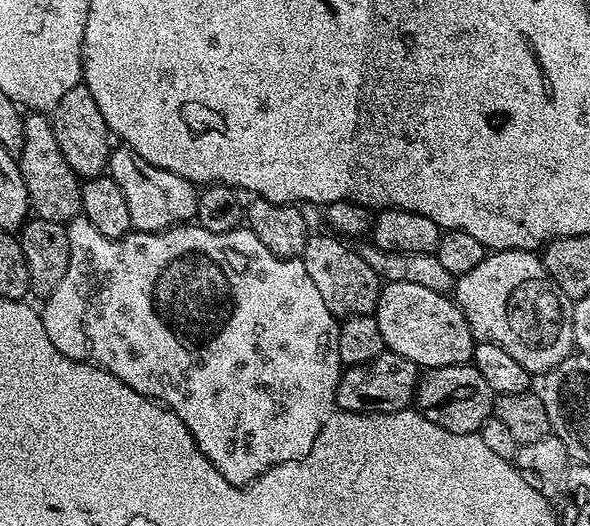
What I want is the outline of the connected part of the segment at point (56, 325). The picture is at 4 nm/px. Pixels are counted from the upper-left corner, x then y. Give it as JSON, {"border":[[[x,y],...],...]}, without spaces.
{"border":[[[82,217],[72,219],[70,223],[66,224],[66,228],[67,236],[69,237],[69,269],[65,269],[65,277],[61,277],[61,282],[58,283],[57,289],[53,289],[53,293],[46,296],[44,303],[47,304],[41,307],[45,333],[49,333],[49,341],[53,341],[53,345],[58,351],[65,353],[65,357],[69,357],[78,363],[92,363],[95,367],[100,367],[101,370],[109,372],[110,375],[117,377],[125,385],[129,385],[129,389],[141,393],[147,399],[154,399],[155,402],[168,407],[174,415],[181,417],[181,421],[189,429],[189,433],[194,437],[196,445],[201,449],[201,453],[205,457],[209,457],[209,461],[221,473],[221,477],[225,477],[225,481],[229,481],[237,489],[246,488],[253,477],[257,477],[265,471],[278,469],[284,463],[300,463],[306,457],[309,449],[313,449],[313,441],[317,441],[317,433],[321,433],[325,421],[336,410],[335,393],[339,384],[339,376],[345,370],[345,364],[343,364],[341,357],[337,353],[340,320],[333,313],[329,313],[329,309],[325,305],[325,300],[321,298],[321,292],[317,289],[317,285],[313,285],[313,281],[309,278],[309,273],[305,273],[305,265],[302,258],[282,259],[273,253],[269,253],[269,249],[265,249],[265,245],[261,245],[261,241],[257,241],[257,237],[253,232],[243,225],[236,227],[234,231],[226,231],[225,233],[209,233],[209,229],[198,225],[168,227],[166,231],[132,230],[119,239],[110,239],[105,237],[105,233],[97,233],[97,229],[93,229],[93,225],[89,225],[89,221]]]}

